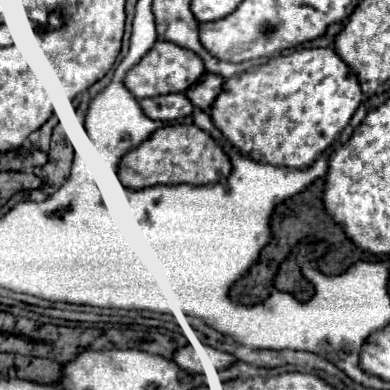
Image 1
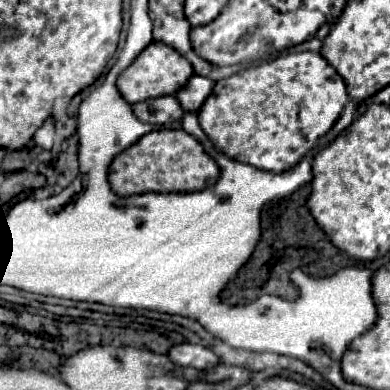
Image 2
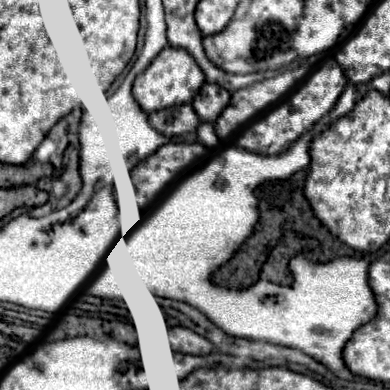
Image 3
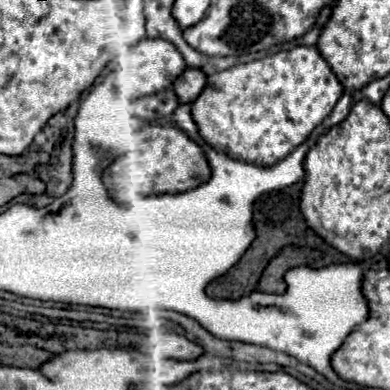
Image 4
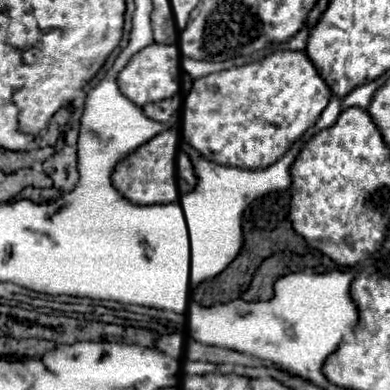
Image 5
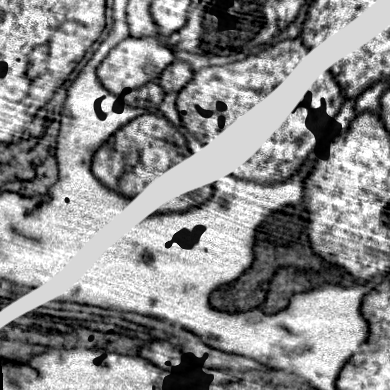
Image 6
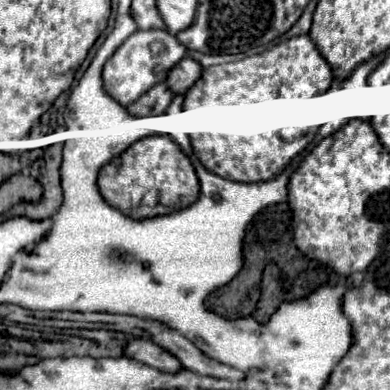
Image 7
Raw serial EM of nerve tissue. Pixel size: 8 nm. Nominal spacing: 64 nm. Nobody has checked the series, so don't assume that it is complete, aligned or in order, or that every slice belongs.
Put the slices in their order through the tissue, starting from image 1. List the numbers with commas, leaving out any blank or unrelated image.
1, 2, 3, 4, 5, 6, 7

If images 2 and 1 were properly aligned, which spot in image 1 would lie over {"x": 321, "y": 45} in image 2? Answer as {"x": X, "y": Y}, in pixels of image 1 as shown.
{"x": 331, "y": 41}

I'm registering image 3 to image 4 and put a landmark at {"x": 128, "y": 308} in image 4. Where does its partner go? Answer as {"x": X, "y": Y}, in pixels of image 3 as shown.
{"x": 102, "y": 293}

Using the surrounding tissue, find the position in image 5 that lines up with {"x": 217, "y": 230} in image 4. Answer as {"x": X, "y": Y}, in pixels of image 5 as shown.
{"x": 211, "y": 235}

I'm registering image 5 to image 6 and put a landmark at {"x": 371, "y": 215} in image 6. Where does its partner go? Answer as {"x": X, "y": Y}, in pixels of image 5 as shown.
{"x": 347, "y": 201}

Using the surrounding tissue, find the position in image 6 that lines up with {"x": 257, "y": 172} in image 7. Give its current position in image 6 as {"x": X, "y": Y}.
{"x": 268, "y": 172}

